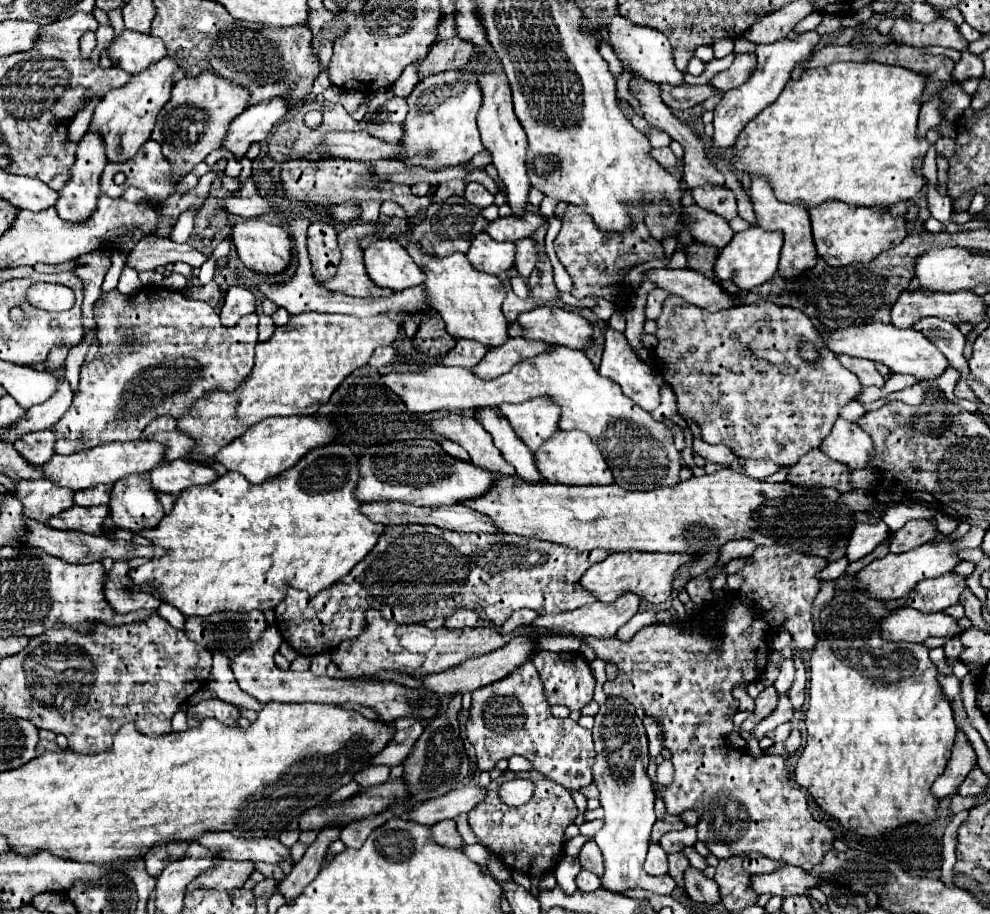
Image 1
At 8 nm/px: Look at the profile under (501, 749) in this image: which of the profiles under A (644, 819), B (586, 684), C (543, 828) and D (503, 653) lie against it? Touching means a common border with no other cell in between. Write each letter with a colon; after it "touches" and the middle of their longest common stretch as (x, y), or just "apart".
A: touches (594, 756)
B: touches (540, 681)
C: touches (552, 779)
D: touches (502, 678)

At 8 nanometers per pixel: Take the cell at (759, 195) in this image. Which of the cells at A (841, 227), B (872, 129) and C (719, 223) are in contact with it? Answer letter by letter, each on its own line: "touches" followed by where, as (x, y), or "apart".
A: touches (811, 231)
B: touches (774, 192)
C: apart

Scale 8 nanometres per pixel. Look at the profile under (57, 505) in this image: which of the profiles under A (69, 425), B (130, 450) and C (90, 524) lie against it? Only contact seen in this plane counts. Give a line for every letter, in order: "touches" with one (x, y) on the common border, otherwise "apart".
A: apart
B: touches (59, 485)
C: touches (60, 512)

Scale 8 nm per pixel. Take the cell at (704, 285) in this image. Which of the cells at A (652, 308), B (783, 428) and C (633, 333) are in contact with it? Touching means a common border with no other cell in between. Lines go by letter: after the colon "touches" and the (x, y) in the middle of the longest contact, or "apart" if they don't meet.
A: touches (663, 289)
B: touches (697, 305)
C: touches (650, 281)

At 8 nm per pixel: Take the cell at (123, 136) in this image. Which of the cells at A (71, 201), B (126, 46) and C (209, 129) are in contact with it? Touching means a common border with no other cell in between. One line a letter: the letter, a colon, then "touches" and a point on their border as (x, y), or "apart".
A: touches (103, 141)
B: touches (149, 65)
C: touches (160, 110)

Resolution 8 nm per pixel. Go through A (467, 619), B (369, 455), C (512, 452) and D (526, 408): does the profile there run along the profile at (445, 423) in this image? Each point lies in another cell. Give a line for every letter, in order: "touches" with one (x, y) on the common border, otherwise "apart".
A: apart
B: touches (484, 468)
C: touches (494, 443)
D: apart

